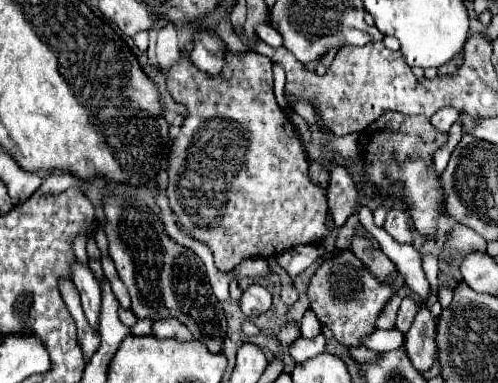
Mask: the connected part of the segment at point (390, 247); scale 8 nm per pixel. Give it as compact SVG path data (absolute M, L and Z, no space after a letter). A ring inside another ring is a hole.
M361 208L359 210L359 220L363 224L363 228L367 228L371 232L371 236L379 242L379 248L391 258L391 262L395 262L397 270L403 274L405 284L419 296L419 298L429 298L429 282L423 274L421 268L421 254L411 246L411 244L397 244L383 228L377 228L373 224L373 214L369 208Z

